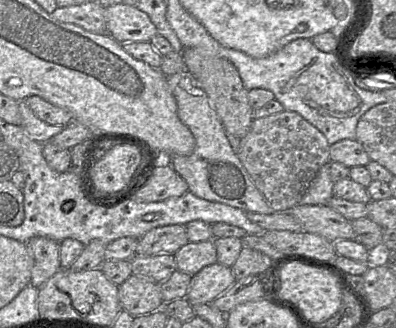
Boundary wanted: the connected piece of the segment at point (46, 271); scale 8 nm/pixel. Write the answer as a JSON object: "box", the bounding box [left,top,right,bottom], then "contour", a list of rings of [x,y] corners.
{"box":[25,237,60,288],"contour":[[[32,237],[25,244],[34,259],[30,284],[39,288],[60,269],[59,242],[47,237]]]}

